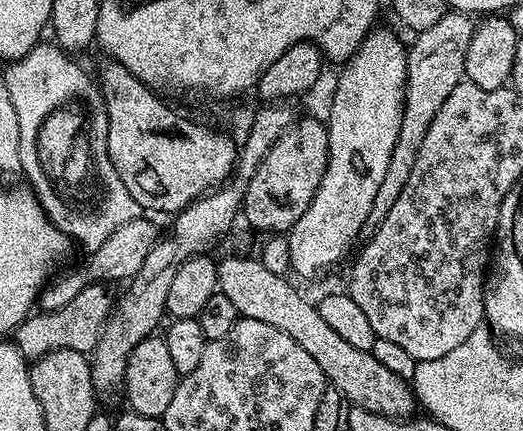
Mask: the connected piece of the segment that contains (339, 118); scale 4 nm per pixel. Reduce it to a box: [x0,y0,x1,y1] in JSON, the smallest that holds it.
[288,25,407,279]

